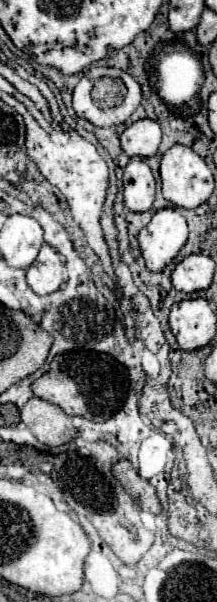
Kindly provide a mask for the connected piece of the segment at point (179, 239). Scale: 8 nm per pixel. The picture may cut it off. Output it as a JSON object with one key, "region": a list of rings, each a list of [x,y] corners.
{"region":[[[177,207],[159,209],[139,233],[139,247],[151,271],[171,263],[187,241],[187,223]]]}

